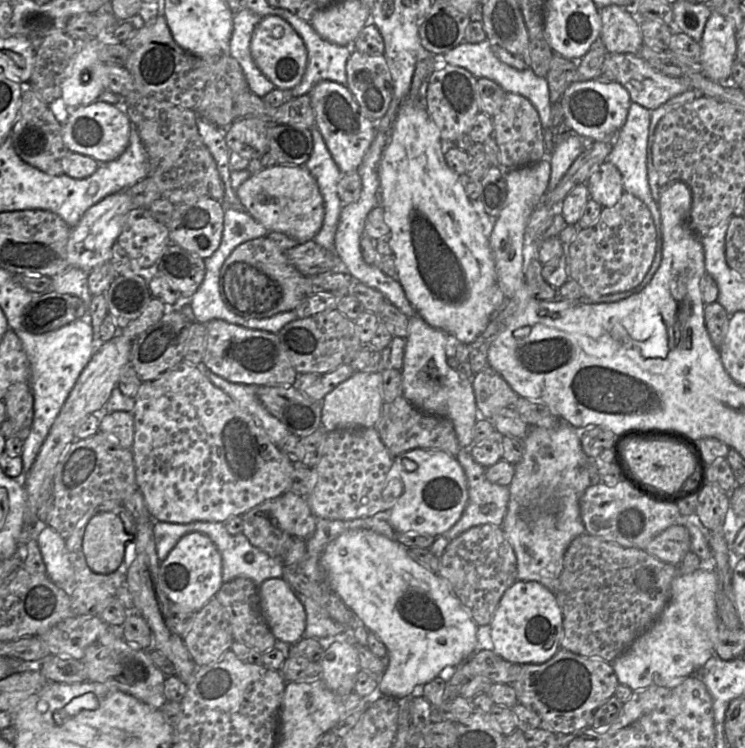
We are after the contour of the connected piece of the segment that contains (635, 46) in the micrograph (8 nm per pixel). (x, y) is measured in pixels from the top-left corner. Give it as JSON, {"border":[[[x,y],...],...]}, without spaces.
{"border":[[[609,5],[599,9],[601,18],[600,39],[608,53],[639,55],[643,47],[640,20],[626,8]]]}

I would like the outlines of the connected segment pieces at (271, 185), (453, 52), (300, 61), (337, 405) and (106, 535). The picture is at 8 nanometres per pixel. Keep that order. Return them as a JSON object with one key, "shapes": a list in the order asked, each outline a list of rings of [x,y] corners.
{"shapes":[[[[304,165],[261,169],[246,179],[235,194],[244,209],[268,231],[283,233],[299,243],[312,240],[323,224],[323,198],[315,178]]],[[[484,40],[480,43],[462,42],[458,46],[454,47],[450,51],[443,54],[442,56],[435,56],[435,57],[441,58],[441,61],[443,62],[443,64],[449,64],[452,66],[458,66],[466,69],[476,78],[488,78],[490,80],[493,80],[494,82],[499,84],[506,93],[515,93],[525,97],[535,107],[539,115],[543,131],[545,128],[550,128],[550,116],[552,113],[552,105],[550,102],[549,89],[548,89],[546,78],[537,76],[530,68],[527,68],[524,70],[517,70],[501,62],[493,53],[491,46],[487,40]]],[[[280,17],[261,18],[253,31],[250,52],[257,68],[275,88],[291,91],[300,83],[307,64],[307,51],[299,35]]],[[[355,371],[321,401],[321,428],[330,432],[343,428],[374,427],[380,417],[382,404],[381,372]]],[[[100,512],[87,524],[83,553],[89,568],[98,574],[111,574],[124,560],[128,533],[119,516]]]]}

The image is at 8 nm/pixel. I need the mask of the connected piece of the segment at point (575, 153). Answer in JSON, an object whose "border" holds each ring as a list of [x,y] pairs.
{"border":[[[572,132],[563,142],[555,147],[551,155],[543,158],[548,159],[551,168],[547,192],[555,189],[582,151],[580,136]]]}

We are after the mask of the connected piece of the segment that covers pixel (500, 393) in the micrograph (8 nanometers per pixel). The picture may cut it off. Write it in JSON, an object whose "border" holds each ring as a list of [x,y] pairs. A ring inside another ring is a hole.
{"border":[[[486,365],[472,377],[479,417],[491,420],[497,411],[513,407],[518,395],[504,378],[491,366]]]}

